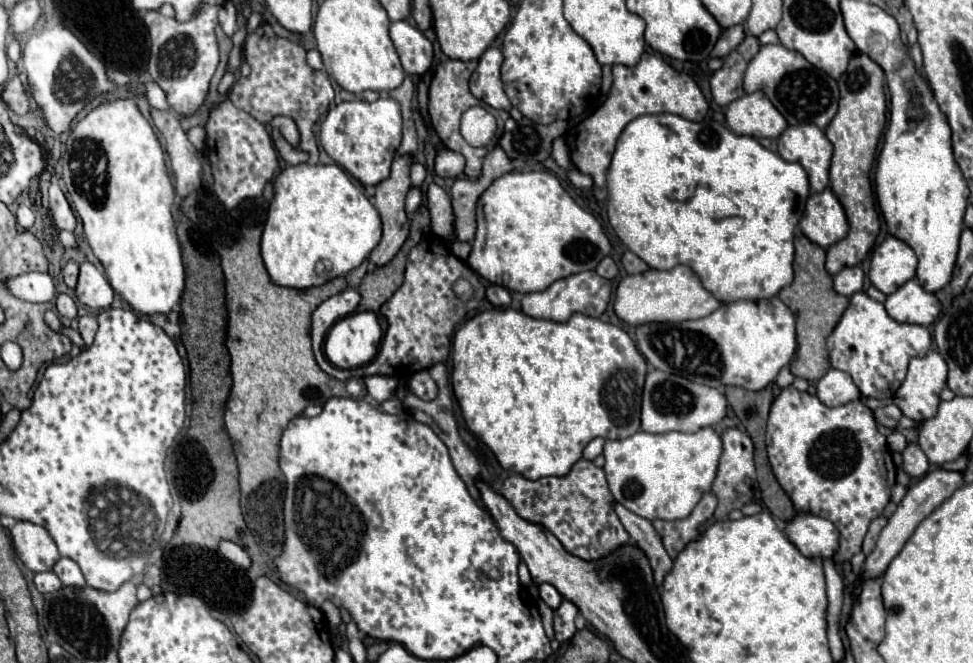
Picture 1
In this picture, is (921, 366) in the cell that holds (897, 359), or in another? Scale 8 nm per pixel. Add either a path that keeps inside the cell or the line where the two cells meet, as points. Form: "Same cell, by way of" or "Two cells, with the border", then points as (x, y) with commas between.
Two cells, with the border (861, 396), (876, 400), (889, 400), (895, 397), (902, 382), (905, 381), (909, 361), (913, 357), (924, 357), (934, 348)

